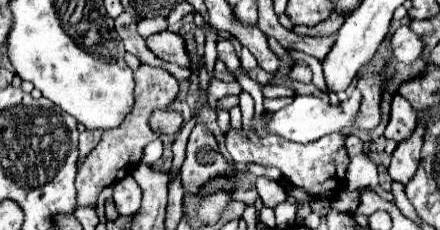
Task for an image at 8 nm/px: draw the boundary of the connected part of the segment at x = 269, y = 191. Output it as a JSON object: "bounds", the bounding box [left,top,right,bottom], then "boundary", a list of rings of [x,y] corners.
{"bounds":[256,177,288,207],"boundary":[[[258,177],[256,187],[258,187],[258,193],[260,193],[266,207],[274,207],[276,203],[280,203],[288,197],[286,189],[278,181],[272,181],[272,179],[266,179],[266,177]]]}

